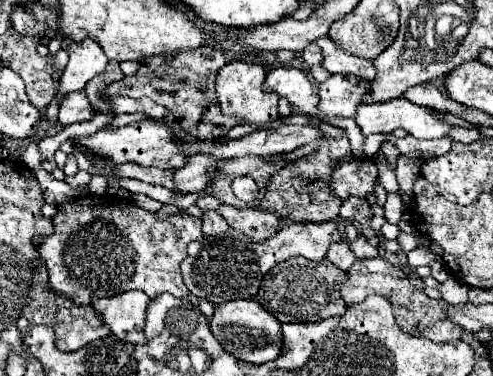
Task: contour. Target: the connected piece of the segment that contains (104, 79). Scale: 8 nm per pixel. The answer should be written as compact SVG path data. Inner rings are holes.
M109 62L107 68L105 68L105 72L99 74L99 76L95 76L95 78L87 84L87 88L85 88L87 98L89 98L89 102L95 106L97 112L101 112L101 114L111 114L111 112L107 110L107 96L105 96L105 90L103 90L103 88L105 88L109 82L121 80L121 78L123 78L123 72L121 72L121 70L113 70L113 68L111 68L111 62Z

